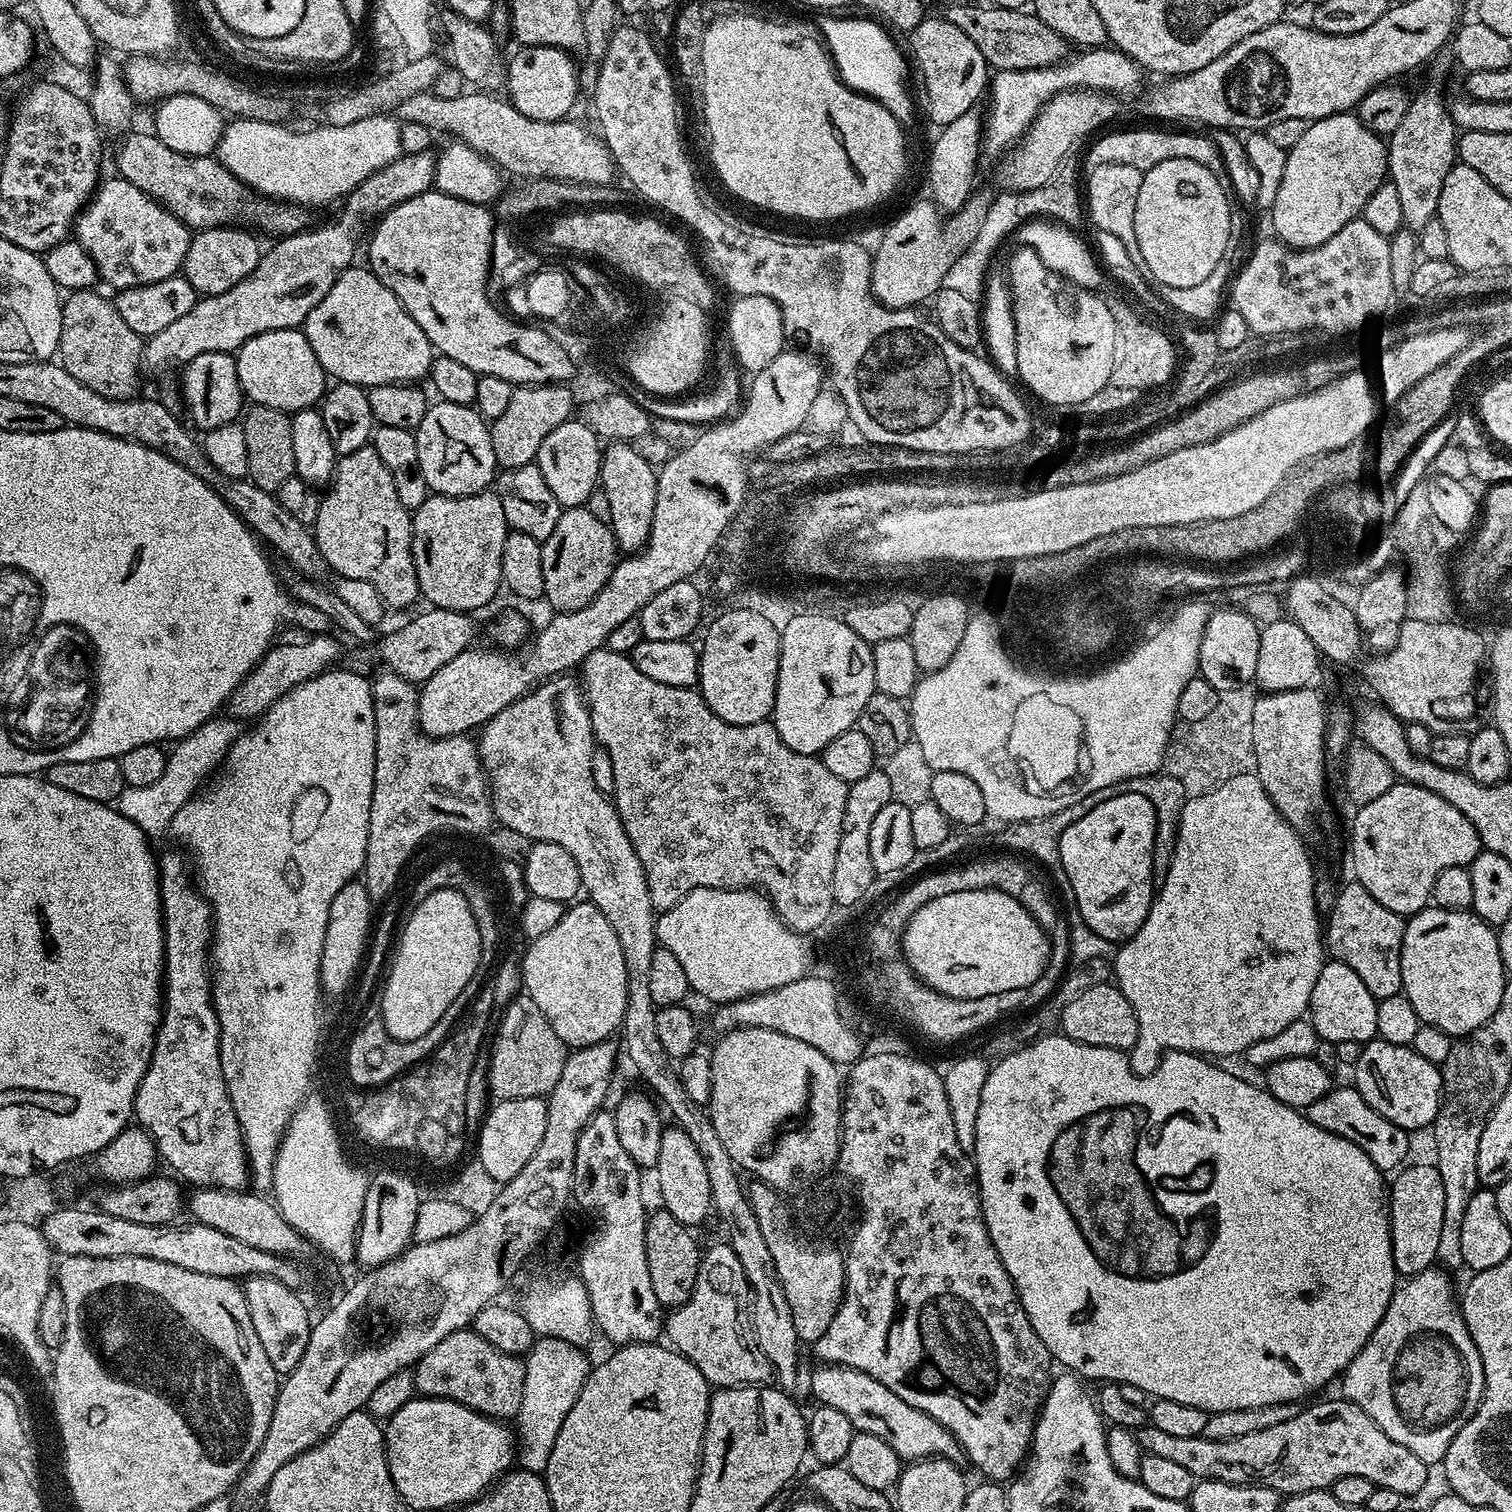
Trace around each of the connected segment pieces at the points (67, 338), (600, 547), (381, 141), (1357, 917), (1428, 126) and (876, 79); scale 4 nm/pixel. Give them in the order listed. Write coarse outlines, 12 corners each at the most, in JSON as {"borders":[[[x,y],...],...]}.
{"borders":[[[67,293],[58,363],[90,390],[141,391],[145,341],[115,303]],[[586,506],[542,541],[543,599],[582,610],[618,563],[616,536]],[[233,119],[215,155],[315,210],[402,154],[399,119],[291,132]],[[1349,882],[1327,955],[1377,1001],[1401,995],[1405,917]],[[1436,88],[1408,102],[1387,179],[1407,227],[1436,216],[1458,129]],[[821,15],[841,80],[908,126],[906,62],[871,17]]]}

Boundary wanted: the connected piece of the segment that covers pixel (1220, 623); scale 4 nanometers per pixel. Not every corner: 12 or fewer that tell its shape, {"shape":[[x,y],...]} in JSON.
{"shape":[[1236,608],[1206,622],[1199,679],[1224,693],[1251,685],[1261,625]]}

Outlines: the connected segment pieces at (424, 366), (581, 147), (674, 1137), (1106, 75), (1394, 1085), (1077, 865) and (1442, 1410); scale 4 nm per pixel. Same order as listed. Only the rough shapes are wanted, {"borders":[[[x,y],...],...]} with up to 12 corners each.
{"borders":[[[367,267],[302,325],[333,381],[367,390],[432,370],[422,326]],[[429,90],[394,112],[523,178],[612,184],[608,145],[499,95]],[[665,1127],[654,1169],[663,1211],[695,1226],[713,1211],[698,1146]],[[1080,50],[1049,68],[997,71],[983,151],[996,158],[1072,88],[1141,91],[1125,52]],[[1368,1041],[1362,1098],[1410,1134],[1435,1122],[1441,1069],[1407,1044]],[[1142,794],[1067,826],[1062,866],[1102,938],[1150,912],[1156,812]],[[1447,1271],[1407,1277],[1343,1395],[1430,1466],[1484,1397]]]}

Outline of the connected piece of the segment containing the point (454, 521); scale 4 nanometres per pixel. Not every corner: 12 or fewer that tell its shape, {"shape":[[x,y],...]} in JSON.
{"shape":[[495,491],[411,513],[420,594],[475,613],[501,591]]}

